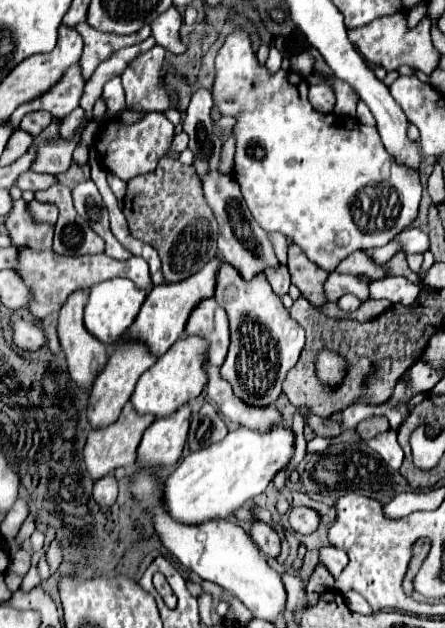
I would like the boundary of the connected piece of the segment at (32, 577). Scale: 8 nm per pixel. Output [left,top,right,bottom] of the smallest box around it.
[22,565,40,589]

